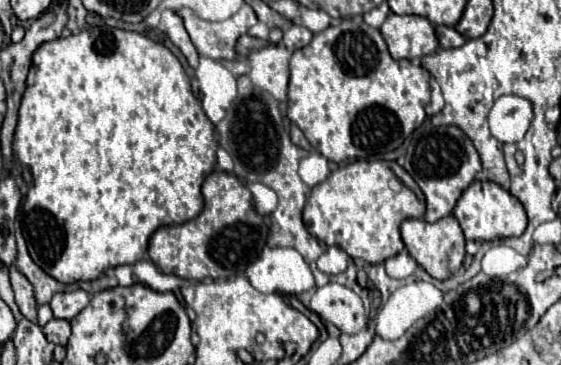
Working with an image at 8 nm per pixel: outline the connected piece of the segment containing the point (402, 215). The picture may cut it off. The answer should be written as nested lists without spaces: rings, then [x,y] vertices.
[[[379,159],[356,160],[338,167],[330,177],[316,185],[304,205],[304,225],[308,233],[326,245],[338,245],[352,259],[384,263],[404,249],[400,223],[408,217],[422,217],[426,207],[404,183],[396,185],[390,162]]]

